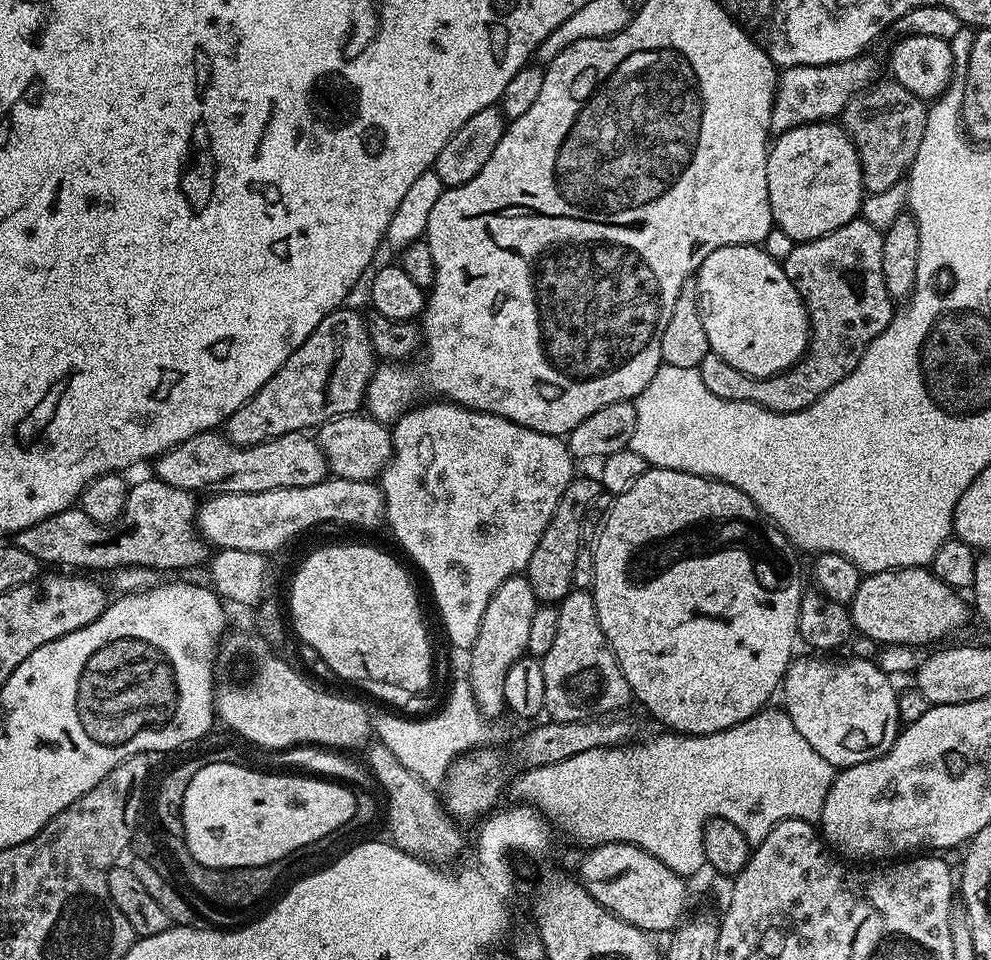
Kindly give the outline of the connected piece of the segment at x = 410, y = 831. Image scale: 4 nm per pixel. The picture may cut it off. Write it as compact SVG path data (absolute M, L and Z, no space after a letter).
M379 740L373 741L366 750L368 759L366 765L376 779L379 791L384 791L384 796L388 799L388 832L391 843L411 856L418 856L422 860L427 860L437 866L447 865L447 860L452 860L464 848L464 840L460 837L461 825L448 815L448 809L444 807L441 797L434 793L433 785L428 784L422 778L418 778L398 758L394 758L394 752Z

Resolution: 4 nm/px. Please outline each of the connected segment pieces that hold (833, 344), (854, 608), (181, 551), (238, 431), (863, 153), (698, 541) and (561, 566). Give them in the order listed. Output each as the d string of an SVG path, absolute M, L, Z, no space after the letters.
M857 218L846 222L846 226L838 226L838 230L822 238L797 243L796 248L790 250L790 258L786 258L782 263L790 282L794 282L798 294L804 299L808 311L810 325L808 351L788 371L778 376L767 376L764 380L734 370L734 366L722 362L718 354L708 351L699 366L702 382L706 382L706 390L710 390L710 394L723 400L750 402L768 408L772 412L797 412L810 407L815 400L822 398L822 394L826 394L830 386L842 382L842 378L846 378L846 374L850 374L850 370L858 366L866 346L871 340L878 338L882 330L886 330L894 315L894 301L886 290L886 278L882 278L883 241L884 233L881 229L870 226L870 222L866 222L863 218Z
M927 567L923 568L895 568L885 572L873 572L865 575L858 586L858 594L854 594L850 605L852 613L852 627L857 633L865 635L866 638L872 638L880 646L886 644L915 644L925 646L936 646L947 636L952 636L968 620L970 616L970 604L967 599L964 600L959 591L946 582L942 582Z
M149 478L149 480L140 480L137 482L137 484L133 483L131 487L128 489L128 497L126 498L126 506L124 507L124 512L120 516L119 520L116 521L115 524L99 524L98 522L94 522L94 518L90 518L87 516L83 510L80 509L78 506L73 506L70 508L67 508L66 510L62 510L58 514L54 514L50 518L46 518L42 522L38 522L34 526L26 526L26 530L22 530L21 532L15 533L14 536L14 543L17 544L18 547L20 547L22 550L26 550L26 554L34 554L34 558L36 560L39 560L41 565L48 566L48 564L56 564L52 566L59 566L61 569L64 570L88 570L84 568L108 568L107 570L115 570L117 568L129 568L130 566L138 566L139 568L155 568L157 570L165 570L164 568L192 568L195 566L195 564L203 565L205 561L209 559L210 556L210 548L207 543L201 537L198 535L198 529L196 527L196 513L198 511L198 500L193 493L187 492L186 490L182 490L181 488L175 488L174 486L170 486L166 482L162 482L161 480L155 479L155 478Z
M341 306L322 318L314 334L286 358L270 382L226 421L226 435L231 444L239 448L258 446L282 434L319 429L333 416L350 416L361 411L368 383L378 367L378 357L372 348L367 319L348 307Z
M891 78L882 80L869 84L863 92L859 92L842 113L842 127L854 142L862 166L864 186L869 193L890 190L890 186L901 183L907 177L918 154L918 146L922 143L922 134L926 131L928 104L898 81Z
M649 467L646 474L642 474L642 478L638 478L638 482L634 482L634 486L630 486L630 490L626 490L626 494L615 497L611 501L612 509L608 512L608 517L604 520L604 529L600 532L596 544L592 548L592 601L596 607L596 617L600 623L600 629L604 637L608 639L608 645L612 647L612 653L616 656L618 666L622 670L622 674L628 683L628 691L633 697L636 696L644 703L644 708L656 720L661 720L665 724L665 729L671 730L676 734L686 736L705 736L706 734L714 734L715 732L724 732L727 728L738 726L742 722L746 722L757 712L761 711L769 703L768 700L772 695L777 695L778 689L783 685L784 676L788 672L788 667L794 660L792 647L798 644L798 629L800 627L800 598L805 591L804 584L800 581L800 564L796 561L798 556L797 549L793 548L792 543L780 533L780 529L775 524L764 519L764 515L758 510L758 506L754 506L754 502L750 498L746 498L746 494L742 494L742 490L738 490L734 486L730 486L721 480L713 480L710 476L699 476L698 474L690 474L682 470L670 470L669 468Z
M577 475L570 482L570 486L566 486L542 538L538 538L538 546L534 546L534 554L530 554L530 562L526 569L528 581L537 601L559 605L560 601L573 591L574 566L578 562L578 554L585 543L584 519L588 516L588 507L599 496L602 496L602 489L595 475Z

